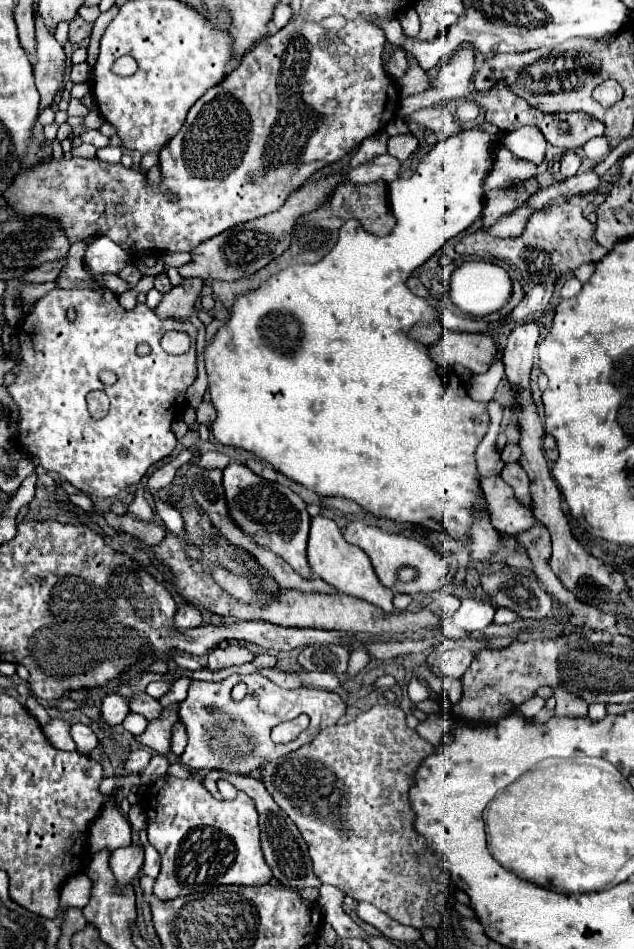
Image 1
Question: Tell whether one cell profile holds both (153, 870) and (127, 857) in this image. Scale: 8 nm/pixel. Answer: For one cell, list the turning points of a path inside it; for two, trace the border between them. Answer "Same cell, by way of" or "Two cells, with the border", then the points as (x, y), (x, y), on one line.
Two cells, with the border (138, 843), (144, 848), (142, 874)

